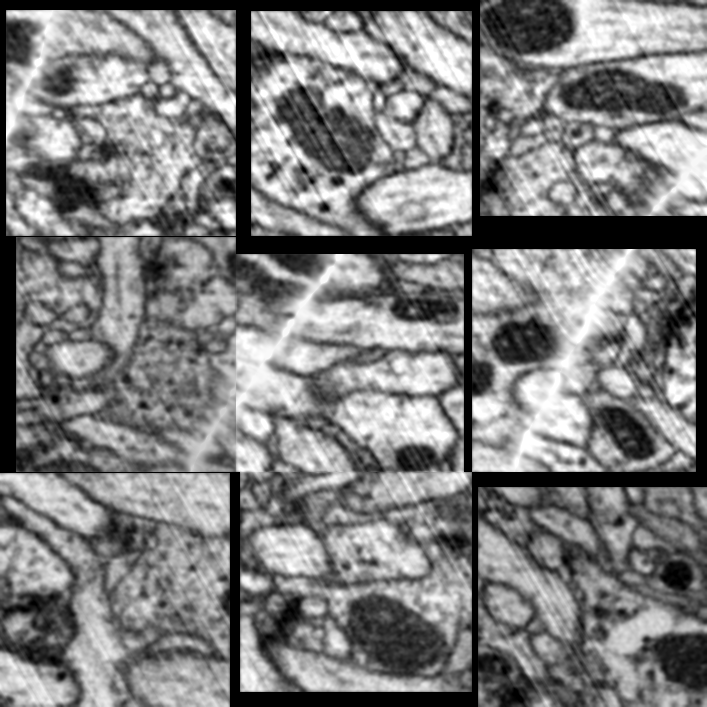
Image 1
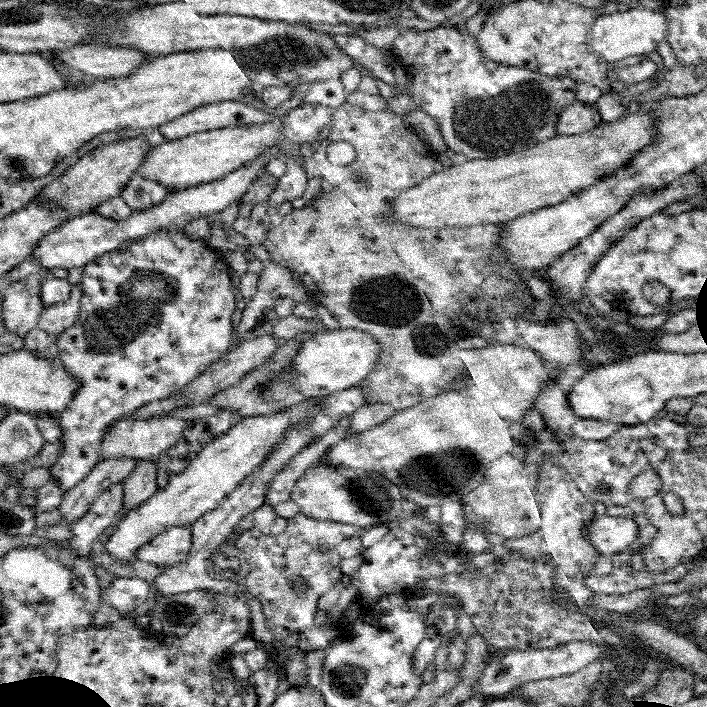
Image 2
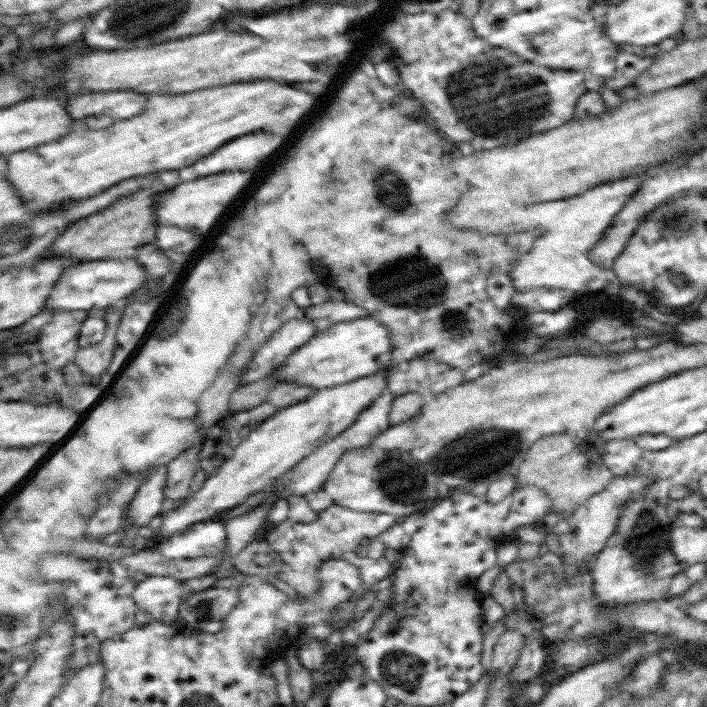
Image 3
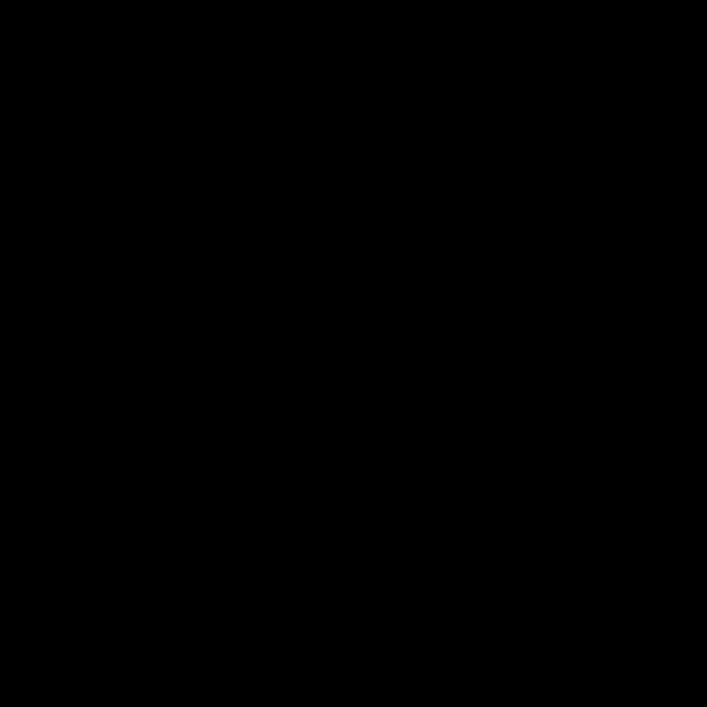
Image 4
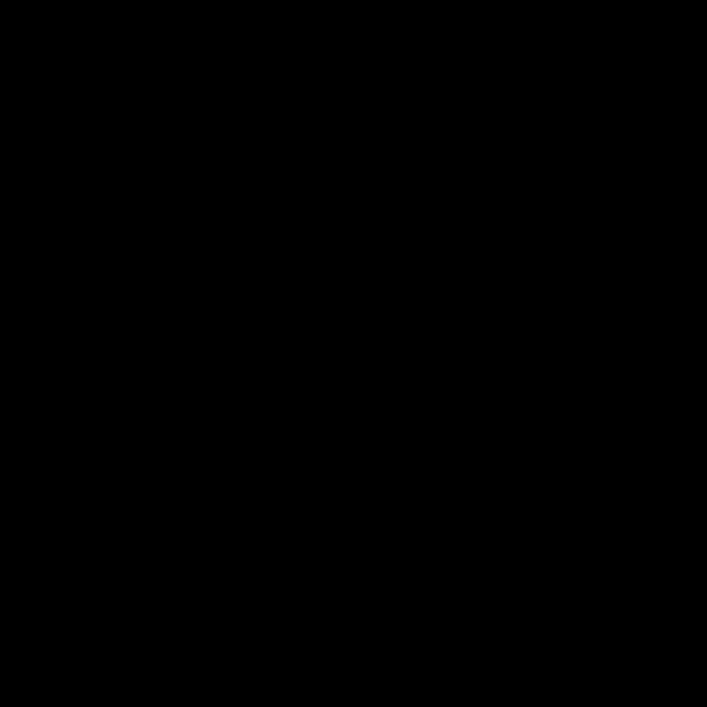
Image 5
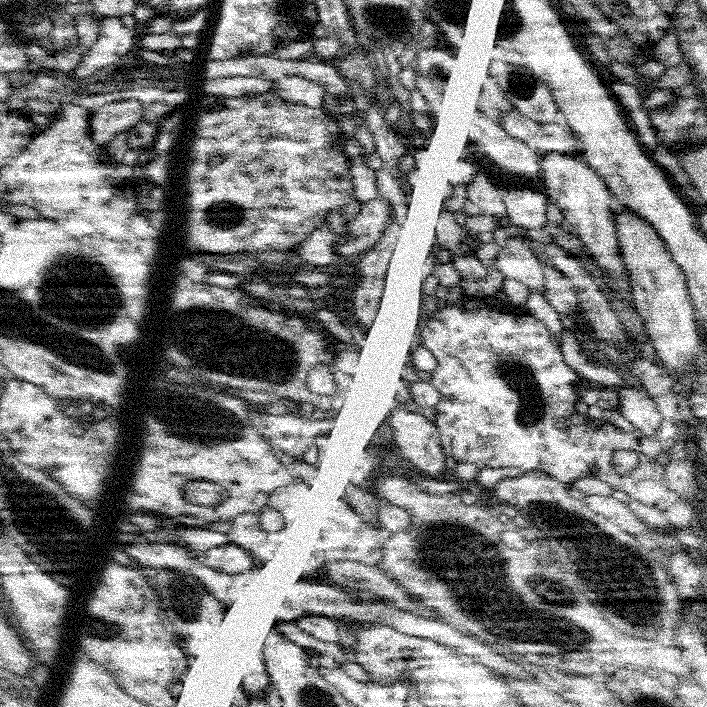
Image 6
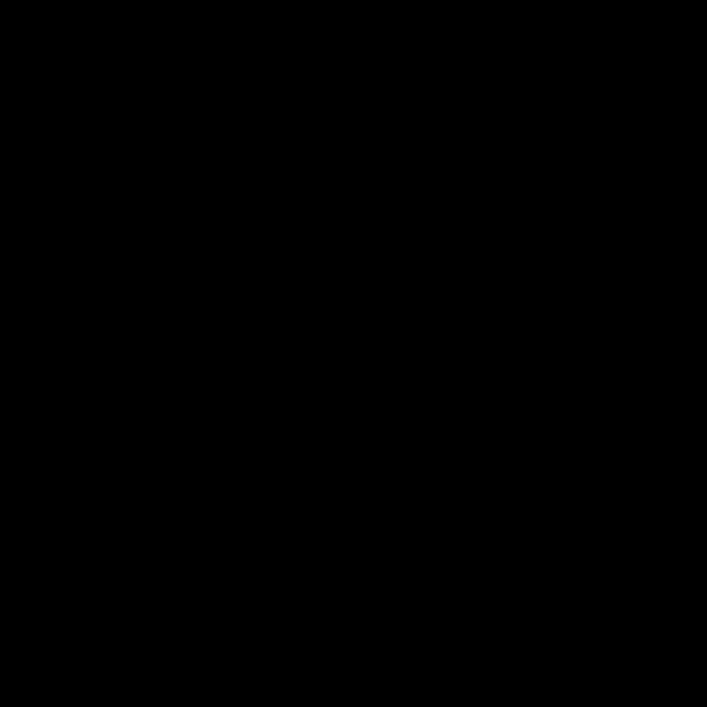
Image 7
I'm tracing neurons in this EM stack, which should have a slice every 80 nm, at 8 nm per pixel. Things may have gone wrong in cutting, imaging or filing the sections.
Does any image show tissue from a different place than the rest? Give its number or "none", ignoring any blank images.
6

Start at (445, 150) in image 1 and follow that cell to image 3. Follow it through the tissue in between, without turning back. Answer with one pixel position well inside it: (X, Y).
(59, 343)

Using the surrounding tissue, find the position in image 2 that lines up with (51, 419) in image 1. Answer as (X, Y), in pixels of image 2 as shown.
(625, 595)

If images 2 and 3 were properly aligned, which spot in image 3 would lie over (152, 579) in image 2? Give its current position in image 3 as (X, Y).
(188, 576)

